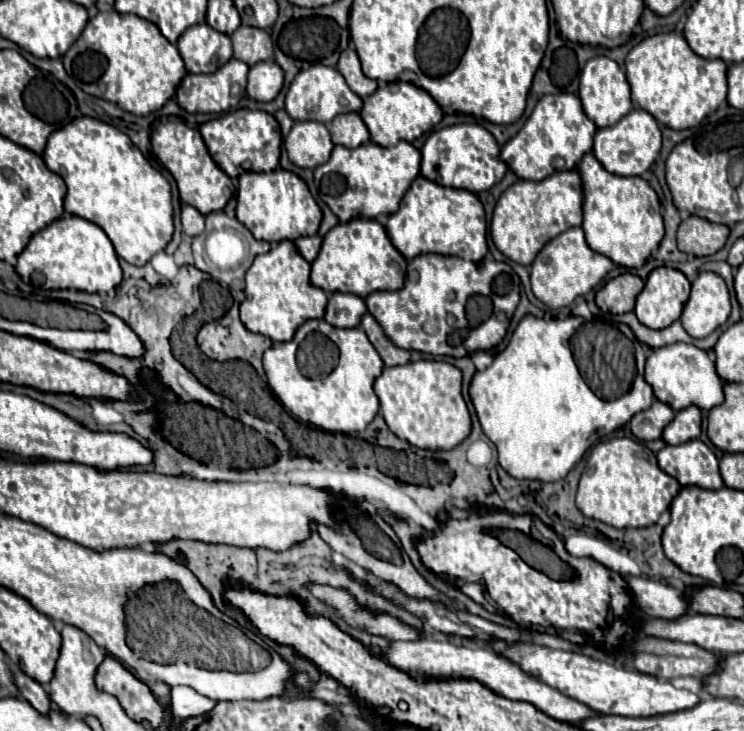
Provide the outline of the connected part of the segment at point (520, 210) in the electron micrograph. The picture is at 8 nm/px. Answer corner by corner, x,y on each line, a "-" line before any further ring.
576,171
554,173
542,181
516,181
498,199
490,235
494,245
508,259
528,267
538,251
556,235
582,225
582,179

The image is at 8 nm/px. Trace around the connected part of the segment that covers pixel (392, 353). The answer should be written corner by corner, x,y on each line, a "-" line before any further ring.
370,313
364,315
360,327
364,329
364,333
368,335
370,343
372,343
372,345
376,347
376,351
380,353
380,357
382,357
382,361
384,361
386,367
406,365
406,363
410,361
410,351
396,347
396,345
384,335
384,331
380,329
380,325
376,323
376,319
374,319

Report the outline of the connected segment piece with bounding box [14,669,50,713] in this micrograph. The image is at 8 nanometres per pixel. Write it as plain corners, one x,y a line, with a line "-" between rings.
14,669
14,683
20,691
20,695
32,703
32,707
40,713
48,713
50,711
50,699
44,691
44,687
40,683
36,683
32,677
24,675
22,671
16,671

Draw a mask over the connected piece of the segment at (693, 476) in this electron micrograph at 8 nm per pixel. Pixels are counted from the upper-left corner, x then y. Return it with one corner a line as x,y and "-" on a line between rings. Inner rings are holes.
700,439
660,449
660,469
678,479
680,485
696,485
702,489
724,487
718,459

